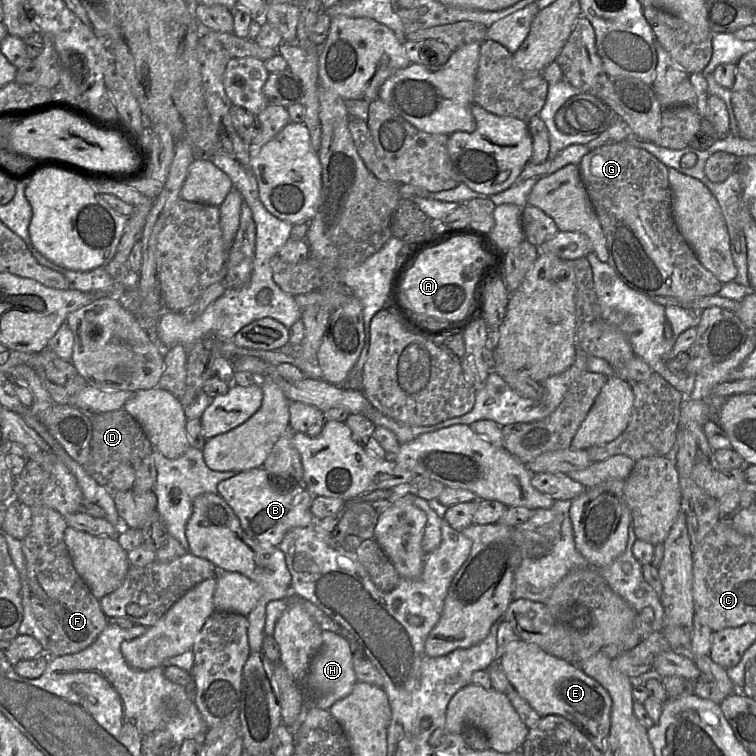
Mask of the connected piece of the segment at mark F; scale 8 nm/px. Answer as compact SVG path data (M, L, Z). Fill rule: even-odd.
M37 505L31 509L32 526L22 541L28 583L32 594L50 605L56 616L56 626L50 633L45 654L48 657L74 654L95 642L107 626L108 619L101 608L100 600L93 595L73 565L64 539L68 527L65 517L47 506Z

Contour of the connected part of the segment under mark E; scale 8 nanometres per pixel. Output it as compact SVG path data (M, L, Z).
M522 640L510 643L497 661L511 685L541 717L560 715L575 724L597 749L602 752L607 749L612 699L597 680L587 675L577 664Z

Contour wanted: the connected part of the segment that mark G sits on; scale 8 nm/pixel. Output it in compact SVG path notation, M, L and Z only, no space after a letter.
M628 141L597 147L579 163L581 179L605 235L609 266L636 292L675 297L689 305L698 297L718 295L723 284L700 263L676 226L668 169Z

